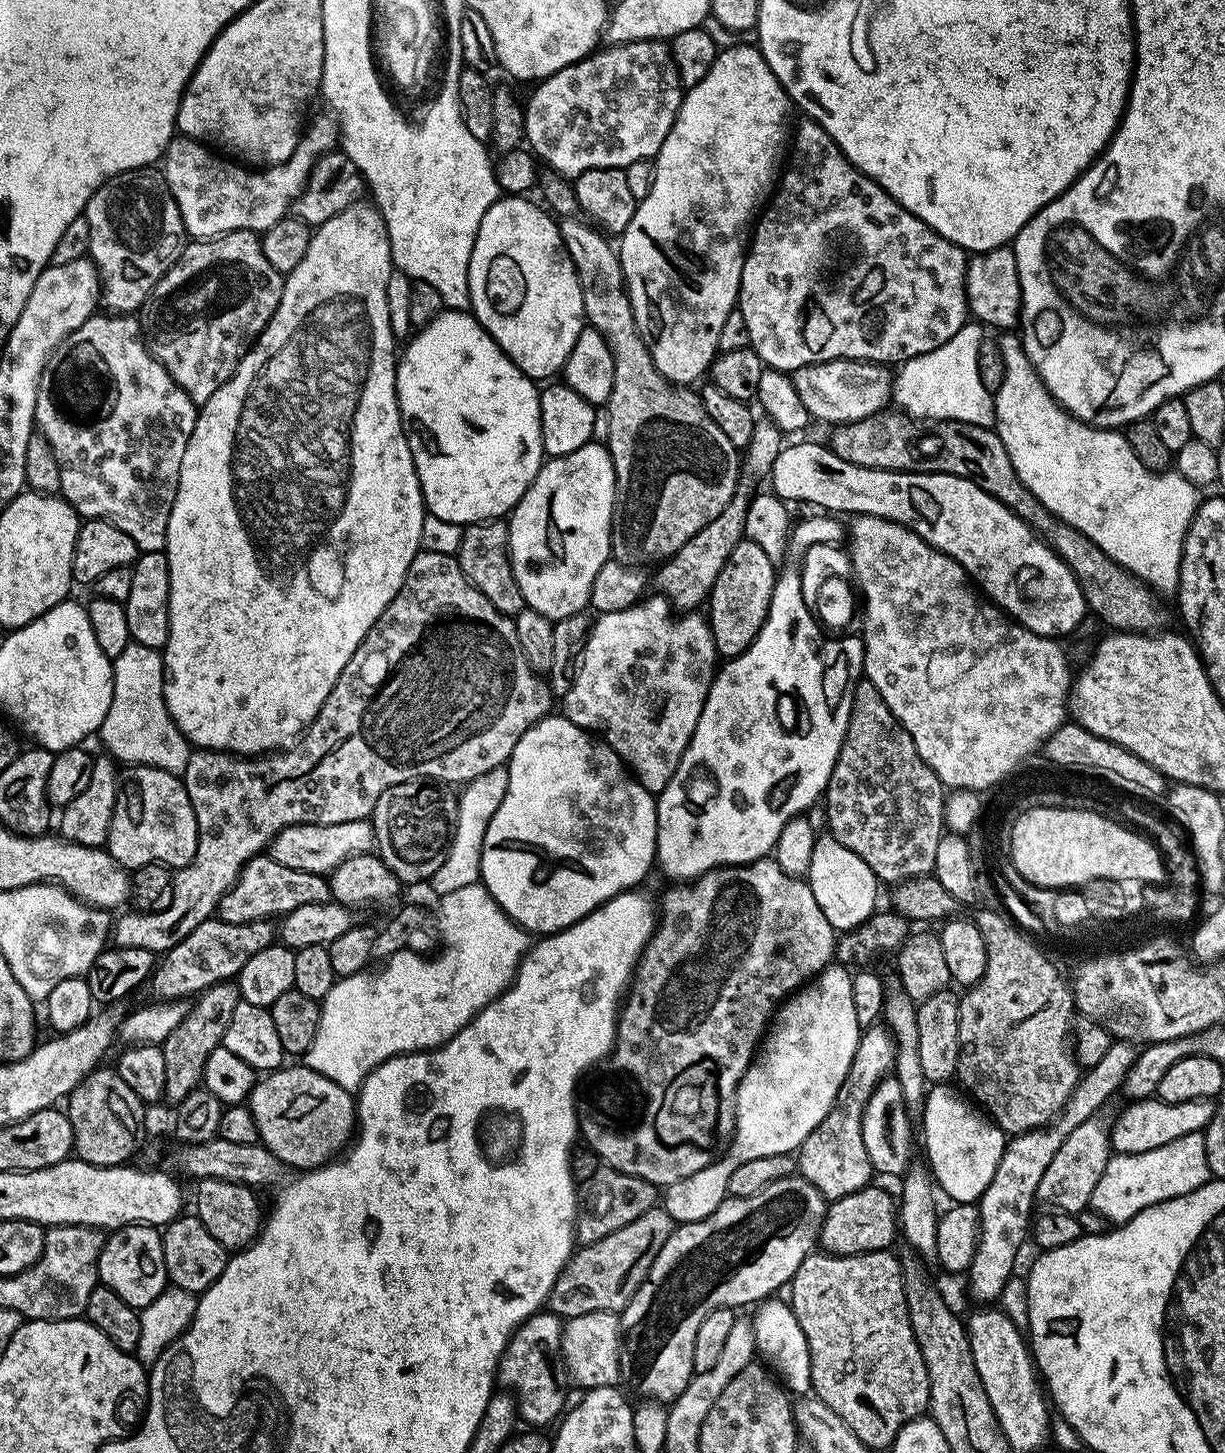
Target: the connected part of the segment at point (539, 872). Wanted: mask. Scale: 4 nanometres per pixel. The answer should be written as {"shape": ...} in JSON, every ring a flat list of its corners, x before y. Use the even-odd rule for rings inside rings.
{"shape":[[563,714,543,716,522,738,518,738,518,746,514,746,512,756,508,759,509,789,502,798,502,804,497,813,490,818,486,827,484,845,481,852,480,880,488,893,498,902,500,909,520,925,529,934,551,934,569,928,574,922,586,918,595,908,601,908,607,900,613,900,620,892,635,889,648,876,648,871,654,868,656,858,656,801,657,797,640,785,632,775,627,764,620,759,617,752,584,728,579,728,570,722]]}

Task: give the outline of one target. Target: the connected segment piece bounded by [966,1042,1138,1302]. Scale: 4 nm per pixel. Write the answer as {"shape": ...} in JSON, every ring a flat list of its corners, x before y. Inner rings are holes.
{"shape":[[1112,1042,1098,1064,1089,1067,1081,1075,1066,1108,1052,1123,1045,1128,1017,1133,1007,1141,996,1172,978,1199,980,1237,974,1250,972,1265,966,1273,968,1288,972,1291,973,1298,980,1300,976,1302,999,1301,1006,1282,1014,1275,1015,1268,1012,1267,1016,1264,1016,1255,1019,1254,1024,1239,1029,1239,1032,1204,1036,1202,1038,1184,1044,1171,1070,1132,1095,1117,1110,1096,1123,1089,1124,1079,1130,1066,1136,1061,1137,1053,1137,1045,1131,1042]]}

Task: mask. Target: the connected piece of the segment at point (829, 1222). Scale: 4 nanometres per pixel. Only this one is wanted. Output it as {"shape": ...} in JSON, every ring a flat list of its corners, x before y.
{"shape":[[869,1186,827,1205,818,1241,819,1247,832,1256,857,1256,891,1249,898,1240,898,1204,884,1188]]}

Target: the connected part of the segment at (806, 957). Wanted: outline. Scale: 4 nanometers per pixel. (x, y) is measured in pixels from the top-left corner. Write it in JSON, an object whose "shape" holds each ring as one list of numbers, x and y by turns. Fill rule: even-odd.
{"shape":[[773,858,721,866,691,882,680,882,672,887,676,888,665,894,664,901,659,901,656,930,636,964,616,1022,616,1042,610,1059,603,1065,604,1073,597,1084,588,1079,583,1081,576,1105,579,1135,608,1163,605,1164,608,1168,623,1172,625,1176,637,1176,657,1186,676,1184,682,1178,690,1178,690,1174,698,1174,698,1170,715,1164,732,1147,736,1134,736,1087,742,1074,752,1063,778,1005,833,963,838,939,836,929,826,922,826,914,822,914,822,906,818,906,807,879,788,876]]}

